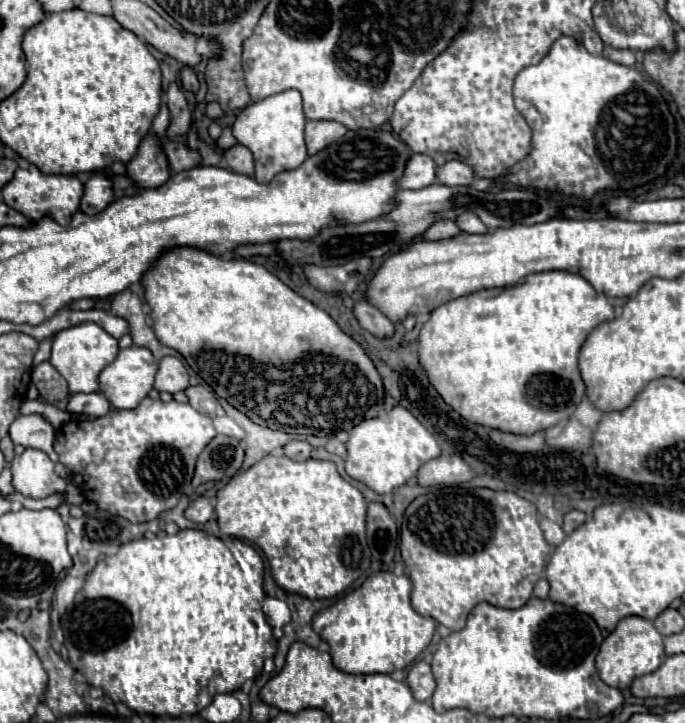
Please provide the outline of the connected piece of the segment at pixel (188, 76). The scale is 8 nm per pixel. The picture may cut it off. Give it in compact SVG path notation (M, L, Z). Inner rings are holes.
M184 67L180 71L180 85L182 85L184 91L192 91L192 93L198 91L198 79L196 79L196 75L190 67Z

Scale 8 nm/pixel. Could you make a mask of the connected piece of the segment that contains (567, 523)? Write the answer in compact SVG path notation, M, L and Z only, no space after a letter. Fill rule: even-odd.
M570 511L570 513L566 513L566 517L564 517L564 531L566 533L572 533L578 525L582 525L582 521L586 521L586 513L582 513L582 511Z

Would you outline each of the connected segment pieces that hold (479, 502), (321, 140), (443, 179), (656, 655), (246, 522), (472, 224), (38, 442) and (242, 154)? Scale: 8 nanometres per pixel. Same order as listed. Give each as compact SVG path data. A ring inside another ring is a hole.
M436 487L408 505L400 527L400 553L406 573L412 579L412 607L450 631L460 631L466 625L468 613L482 601L504 609L522 607L532 597L532 587L544 573L550 545L542 537L536 507L516 493Z
M306 121L306 149L310 153L320 153L326 145L332 145L342 137L346 129L336 121Z
M452 159L452 161L446 161L444 165L438 165L438 183L442 183L442 185L450 185L450 187L470 185L472 179L474 179L472 169L458 159Z
M624 617L616 629L604 639L596 657L596 669L600 679L616 689L628 689L630 683L646 673L656 671L664 661L664 637L654 629L648 619Z
M266 455L250 469L234 475L216 495L216 517L220 535L246 539L262 547L274 581L288 593L306 599L328 599L346 591L370 567L370 547L366 543L366 499L344 481L332 461L292 461L288 457Z
M462 213L456 217L456 223L464 233L486 233L488 231L488 227L482 225L476 213Z
M20 415L8 429L14 445L32 447L50 453L56 437L56 429L44 421L40 415Z
M234 145L232 149L224 151L224 159L226 165L236 171L236 173L246 173L248 177L254 175L254 161L252 161L252 153L244 147L244 145Z

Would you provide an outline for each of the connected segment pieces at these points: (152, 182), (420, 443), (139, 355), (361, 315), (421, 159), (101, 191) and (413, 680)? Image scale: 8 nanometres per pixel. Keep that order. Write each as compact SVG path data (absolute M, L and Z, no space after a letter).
M152 133L142 141L138 153L126 163L126 175L138 189L156 189L158 185L164 185L168 181L168 161L160 149L158 139Z
M394 407L388 415L358 423L350 431L346 449L346 473L380 495L392 493L394 487L400 487L412 479L422 463L440 455L440 447L434 435L428 433L420 421L402 407Z
M132 345L128 349L120 349L118 357L100 373L98 393L104 395L116 409L134 409L152 389L154 375L156 375L156 359L152 357L152 353L146 347Z
M364 299L356 301L352 311L354 311L358 323L360 323L366 331L370 331L372 335L376 335L376 337L388 337L388 335L394 333L392 321L390 321L378 307L370 305L368 301L364 301Z
M410 155L410 161L406 163L406 173L398 179L400 189L422 189L436 181L434 173L434 161L428 155Z
M94 173L84 183L84 195L80 201L80 211L86 215L100 213L112 201L112 181L106 173Z
M424 661L414 663L414 667L408 673L406 683L408 683L408 687L412 689L412 693L414 693L414 697L418 701L430 701L430 697L432 697L432 693L436 689L436 681L434 681L434 675L432 675L432 669Z

